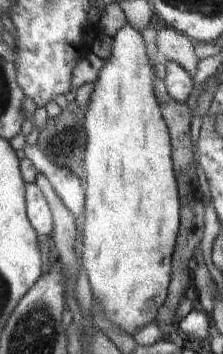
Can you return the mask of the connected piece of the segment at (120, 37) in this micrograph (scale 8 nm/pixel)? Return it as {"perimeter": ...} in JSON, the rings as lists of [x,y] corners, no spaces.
{"perimeter":[[[126,24],[113,37],[114,43],[110,57],[102,62],[102,69],[98,73],[98,79],[94,82],[94,91],[86,105],[84,115],[84,127],[86,130],[86,147],[84,149],[83,171],[86,176],[84,188],[86,197],[86,215],[82,223],[82,267],[86,269],[88,283],[95,301],[94,307],[100,307],[104,315],[118,327],[128,333],[134,333],[136,329],[144,327],[148,321],[154,321],[158,309],[162,308],[162,301],[166,299],[168,283],[170,283],[170,265],[172,265],[172,253],[174,253],[174,241],[177,241],[181,231],[181,197],[177,189],[177,176],[173,165],[172,140],[169,137],[168,127],[160,111],[160,105],[154,95],[152,87],[152,69],[148,61],[148,53],[144,49],[142,35],[130,25]]]}

